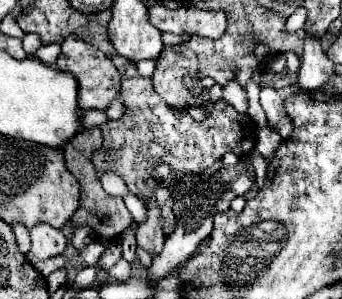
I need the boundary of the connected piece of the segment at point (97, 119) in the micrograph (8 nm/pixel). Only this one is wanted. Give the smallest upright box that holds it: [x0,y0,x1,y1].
[81,110,107,128]

